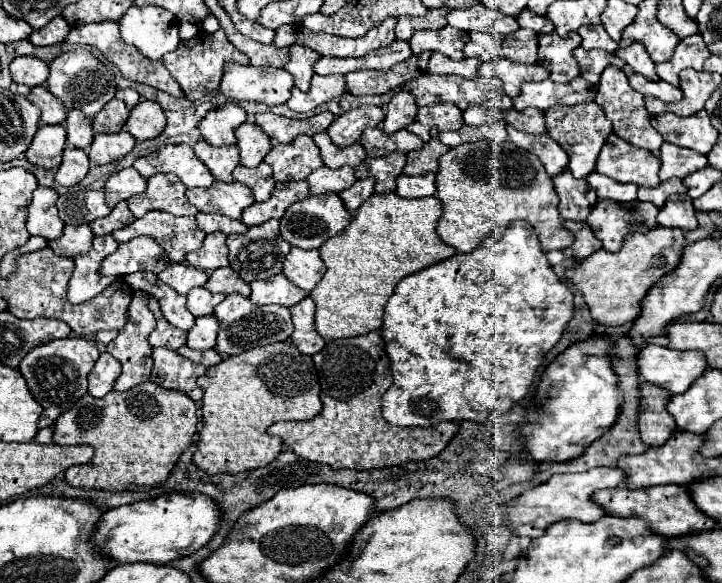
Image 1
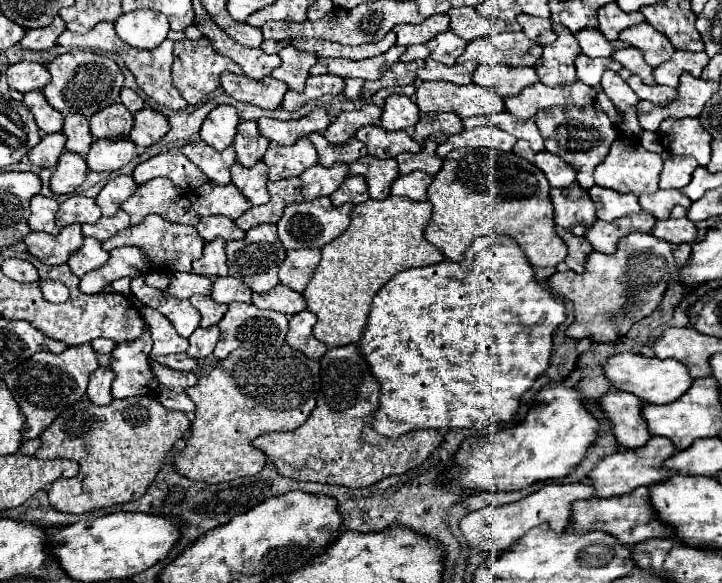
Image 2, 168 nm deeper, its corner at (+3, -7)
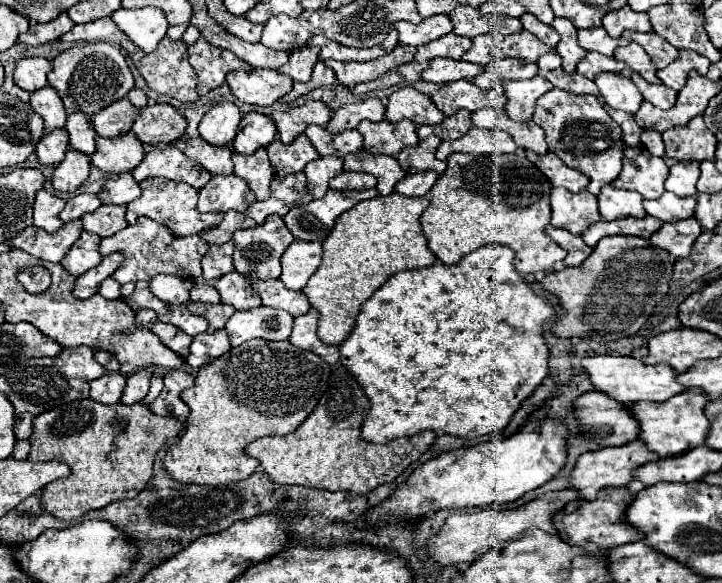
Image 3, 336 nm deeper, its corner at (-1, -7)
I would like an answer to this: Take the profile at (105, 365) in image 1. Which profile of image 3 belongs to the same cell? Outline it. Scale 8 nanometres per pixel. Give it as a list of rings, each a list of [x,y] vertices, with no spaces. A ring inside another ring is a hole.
[[[104,373],[102,377],[90,383],[90,397],[104,405],[114,405],[122,397],[122,389],[126,385],[126,375],[122,373]]]

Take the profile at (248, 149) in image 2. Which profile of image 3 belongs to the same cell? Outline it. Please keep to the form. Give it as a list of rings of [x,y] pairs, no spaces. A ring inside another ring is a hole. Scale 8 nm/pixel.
[[[248,113],[242,117],[232,147],[240,155],[252,155],[262,147],[268,147],[274,139],[276,139],[276,125],[268,115]]]

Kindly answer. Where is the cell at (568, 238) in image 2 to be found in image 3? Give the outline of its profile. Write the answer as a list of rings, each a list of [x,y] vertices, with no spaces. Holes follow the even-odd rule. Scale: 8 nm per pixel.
[[[548,225],[548,227],[546,227],[546,233],[548,233],[560,247],[564,247],[564,249],[568,251],[568,257],[564,259],[564,263],[566,263],[568,267],[578,267],[578,265],[582,265],[584,259],[586,259],[586,257],[590,255],[590,251],[592,251],[592,247],[588,247],[588,245],[582,241],[582,237],[576,237],[576,235],[572,235],[570,231],[564,231],[564,229],[560,229],[560,227]]]

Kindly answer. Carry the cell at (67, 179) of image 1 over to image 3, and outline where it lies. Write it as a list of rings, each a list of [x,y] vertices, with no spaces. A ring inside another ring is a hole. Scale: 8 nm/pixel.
[[[68,149],[64,161],[54,169],[52,175],[54,189],[60,193],[76,191],[88,179],[88,169],[90,169],[90,159],[80,151]]]

